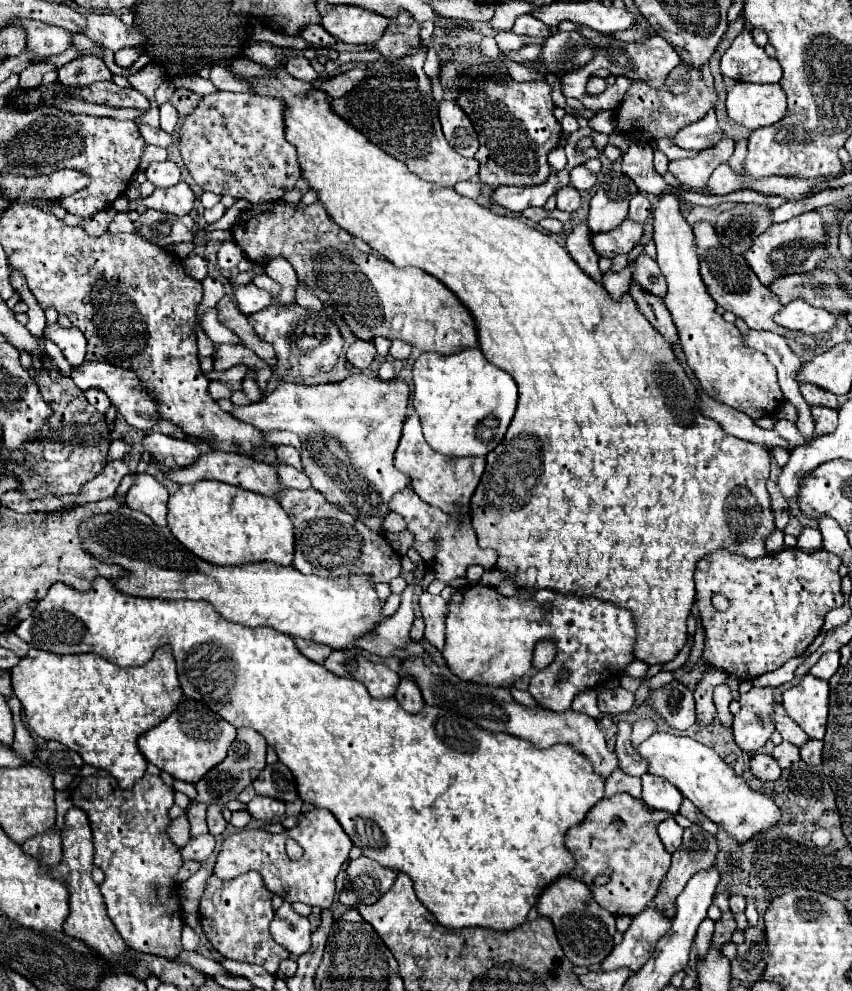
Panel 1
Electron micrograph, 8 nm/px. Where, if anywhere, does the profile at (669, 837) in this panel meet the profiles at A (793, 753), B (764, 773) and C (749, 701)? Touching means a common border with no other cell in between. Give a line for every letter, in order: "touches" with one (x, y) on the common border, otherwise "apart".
A: apart
B: apart
C: apart

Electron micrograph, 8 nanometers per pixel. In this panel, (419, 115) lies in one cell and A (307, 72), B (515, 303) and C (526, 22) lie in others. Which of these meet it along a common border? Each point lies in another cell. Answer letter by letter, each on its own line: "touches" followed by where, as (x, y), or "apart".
A: apart
B: touches (384, 150)
C: apart

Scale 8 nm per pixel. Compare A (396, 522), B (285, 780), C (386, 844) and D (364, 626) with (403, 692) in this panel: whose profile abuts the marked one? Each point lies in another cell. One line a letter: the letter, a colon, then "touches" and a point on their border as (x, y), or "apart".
A: apart
B: apart
C: touches (406, 710)
D: apart

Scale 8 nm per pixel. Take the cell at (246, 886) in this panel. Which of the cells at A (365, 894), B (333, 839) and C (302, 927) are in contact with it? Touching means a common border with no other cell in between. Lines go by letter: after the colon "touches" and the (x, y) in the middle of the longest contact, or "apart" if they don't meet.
A: apart
B: touches (246, 872)
C: touches (273, 939)

